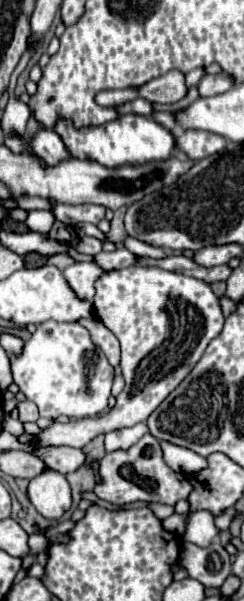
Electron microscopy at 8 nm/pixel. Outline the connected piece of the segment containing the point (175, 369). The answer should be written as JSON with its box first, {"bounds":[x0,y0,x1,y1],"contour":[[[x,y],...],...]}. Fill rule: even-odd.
{"bounds":[20,265,224,449],"contour":[[[132,265],[128,269],[104,271],[96,279],[96,295],[92,299],[96,319],[104,323],[120,341],[120,367],[126,381],[124,391],[116,397],[116,407],[108,415],[90,419],[72,419],[66,423],[54,421],[38,435],[22,433],[20,443],[36,447],[68,445],[82,449],[98,433],[108,433],[120,427],[132,427],[150,417],[150,413],[180,385],[180,381],[200,361],[208,343],[222,331],[224,315],[218,297],[210,285],[160,267]]]}

